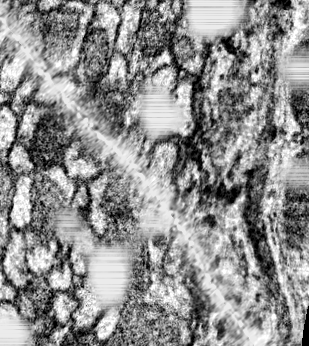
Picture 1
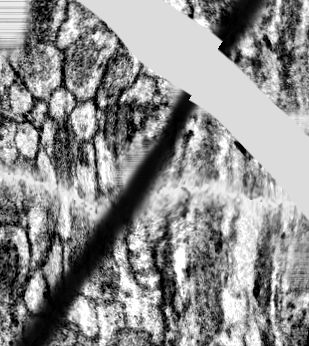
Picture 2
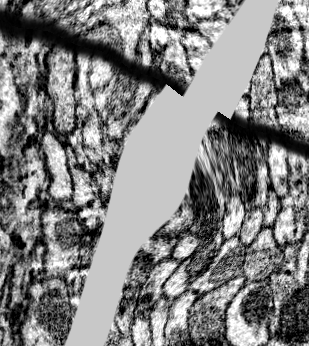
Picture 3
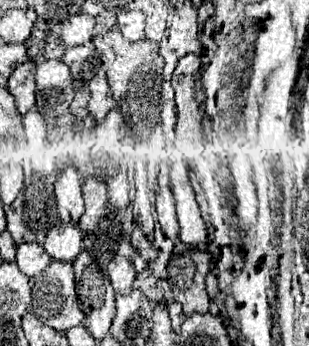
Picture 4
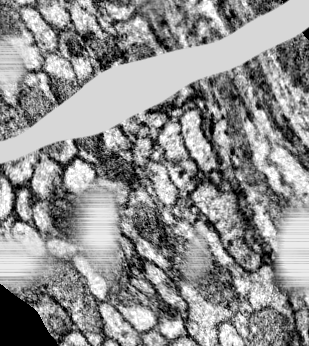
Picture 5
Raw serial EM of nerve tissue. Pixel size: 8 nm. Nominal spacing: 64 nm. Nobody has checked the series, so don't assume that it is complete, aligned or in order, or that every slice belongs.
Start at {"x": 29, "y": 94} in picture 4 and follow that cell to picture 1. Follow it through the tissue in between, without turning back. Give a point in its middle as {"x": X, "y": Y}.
{"x": 13, "y": 266}

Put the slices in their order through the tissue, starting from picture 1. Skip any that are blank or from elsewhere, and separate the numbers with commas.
1, 3, 5, 2, 4

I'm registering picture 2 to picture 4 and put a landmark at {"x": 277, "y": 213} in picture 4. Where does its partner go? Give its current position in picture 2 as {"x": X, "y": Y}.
{"x": 287, "y": 93}

